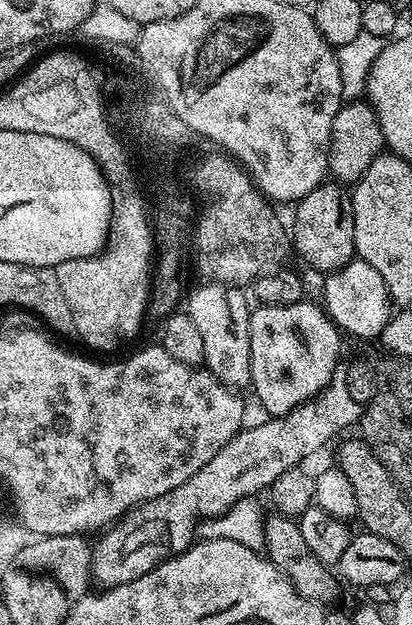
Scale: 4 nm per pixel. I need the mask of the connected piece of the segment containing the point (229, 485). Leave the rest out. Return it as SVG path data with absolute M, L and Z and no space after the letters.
M339 367L316 397L297 405L291 412L266 418L265 422L253 427L243 427L231 440L220 449L219 454L211 458L187 483L179 483L175 491L167 491L167 495L159 495L159 499L151 499L129 510L112 527L100 534L101 539L93 545L93 567L91 577L98 586L112 587L129 583L131 579L139 579L139 575L147 575L160 561L170 554L182 553L195 540L199 519L218 517L228 511L241 498L256 496L259 491L272 488L272 485L283 472L298 468L307 457L319 450L343 429L360 422L363 412L362 402L352 393L348 385L348 372Z

